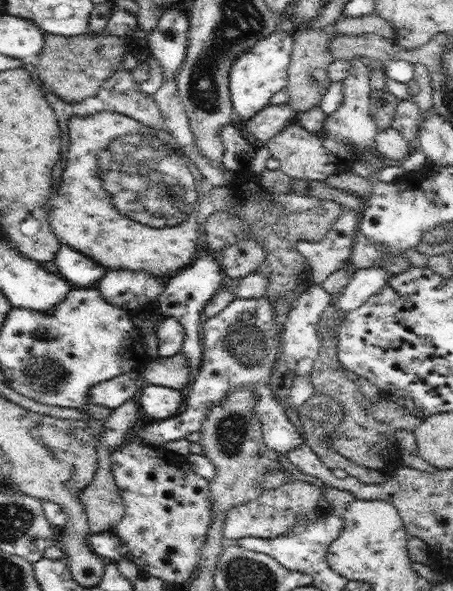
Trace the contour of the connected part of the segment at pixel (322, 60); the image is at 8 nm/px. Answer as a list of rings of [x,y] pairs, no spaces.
[[[330,28],[306,30],[294,35],[286,89],[289,93],[287,103],[296,112],[319,106],[323,94],[329,88],[331,80],[328,77],[328,67],[333,63],[334,58],[329,49],[334,36]]]

